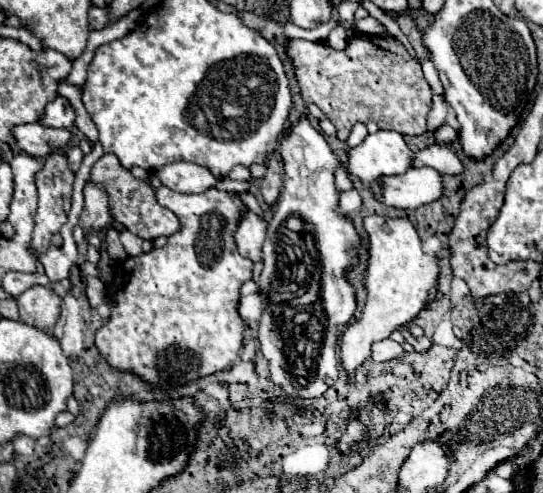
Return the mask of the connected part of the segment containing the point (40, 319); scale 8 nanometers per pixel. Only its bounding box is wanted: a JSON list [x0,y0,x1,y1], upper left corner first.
[17,286,61,332]

